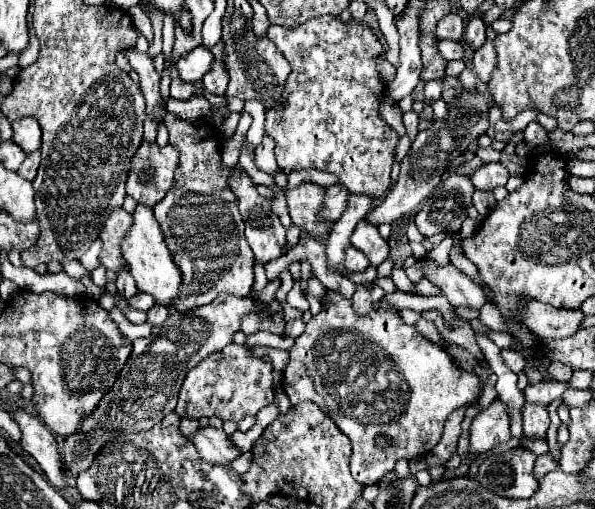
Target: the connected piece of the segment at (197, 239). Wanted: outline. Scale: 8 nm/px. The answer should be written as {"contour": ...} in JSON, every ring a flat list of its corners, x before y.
{"contour":[[170,113,164,117,164,123,170,133,170,145,180,151,180,167,176,169,174,187,154,207,154,215,182,273,182,303,174,311,182,313,208,305,222,293,250,297,254,253,244,239,238,201,228,187,230,169,222,169,220,163,220,133,214,125,204,125,206,121,180,121]]}

